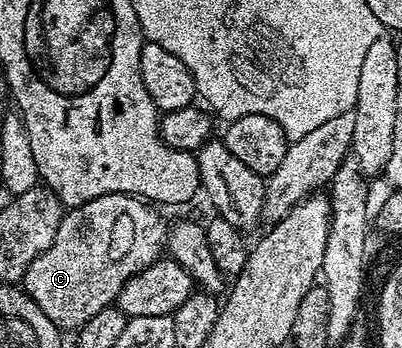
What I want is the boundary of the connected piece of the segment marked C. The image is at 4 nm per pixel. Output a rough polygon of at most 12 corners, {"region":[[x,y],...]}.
{"region":[[130,193],[68,208],[23,292],[80,330],[164,256],[169,225]]}

